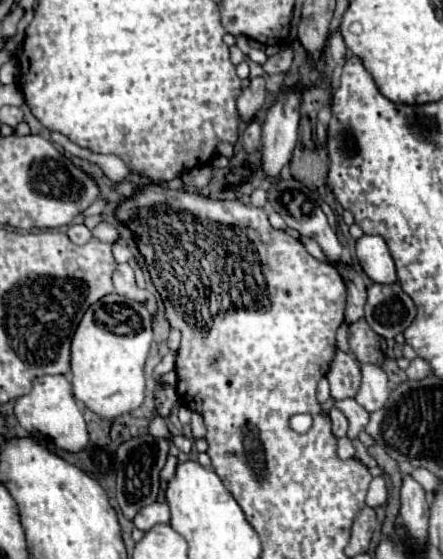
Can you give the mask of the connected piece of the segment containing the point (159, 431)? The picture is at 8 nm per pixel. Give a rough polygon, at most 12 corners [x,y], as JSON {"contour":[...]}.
{"contour":[[157,413],[149,421],[151,437],[171,439],[165,419]]}

